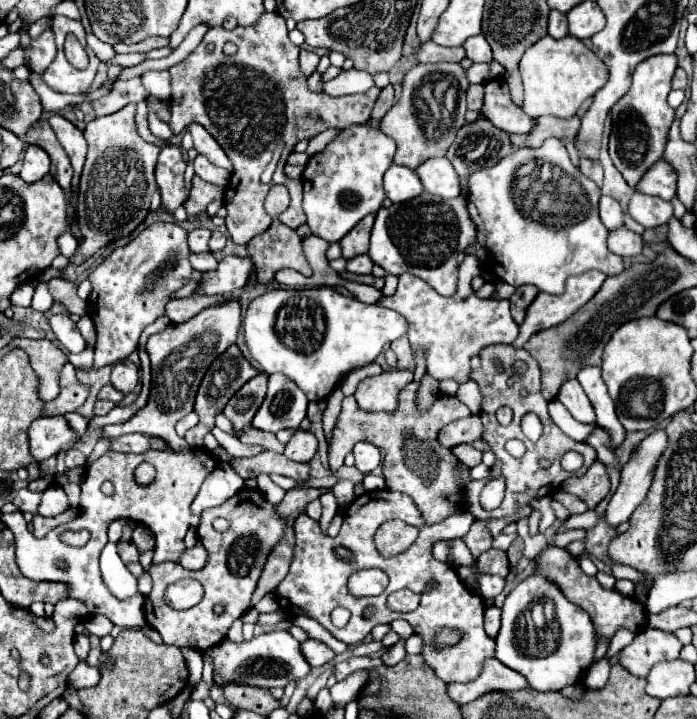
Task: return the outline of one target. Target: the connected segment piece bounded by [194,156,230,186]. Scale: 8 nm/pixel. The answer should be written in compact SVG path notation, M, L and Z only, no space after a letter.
M196 156L194 168L196 168L196 174L200 178L204 178L206 182L212 182L212 184L218 184L218 186L226 186L228 184L230 172L224 170L224 168L218 168L214 164L210 164L208 158L204 158L204 156Z

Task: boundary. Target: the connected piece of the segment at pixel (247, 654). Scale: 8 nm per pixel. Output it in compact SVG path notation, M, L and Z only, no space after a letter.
M286 630L266 632L238 646L230 640L224 640L214 648L206 650L204 654L210 654L214 658L214 682L218 686L224 686L228 682L240 682L240 684L250 684L260 688L272 688L272 686L286 688L288 682L292 680L298 682L300 678L310 674L310 664L302 654L300 642Z

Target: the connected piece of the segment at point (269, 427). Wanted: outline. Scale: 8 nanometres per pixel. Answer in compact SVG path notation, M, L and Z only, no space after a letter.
M272 374L268 382L268 394L256 412L252 426L266 432L298 428L306 418L306 408L306 394L292 380L284 378L284 374Z

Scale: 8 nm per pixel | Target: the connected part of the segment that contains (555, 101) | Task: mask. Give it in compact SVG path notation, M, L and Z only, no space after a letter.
M546 36L530 46L520 60L520 74L524 82L522 108L532 118L572 118L576 116L582 102L586 98L592 98L608 80L608 70L604 62L574 36L564 36L562 40Z

